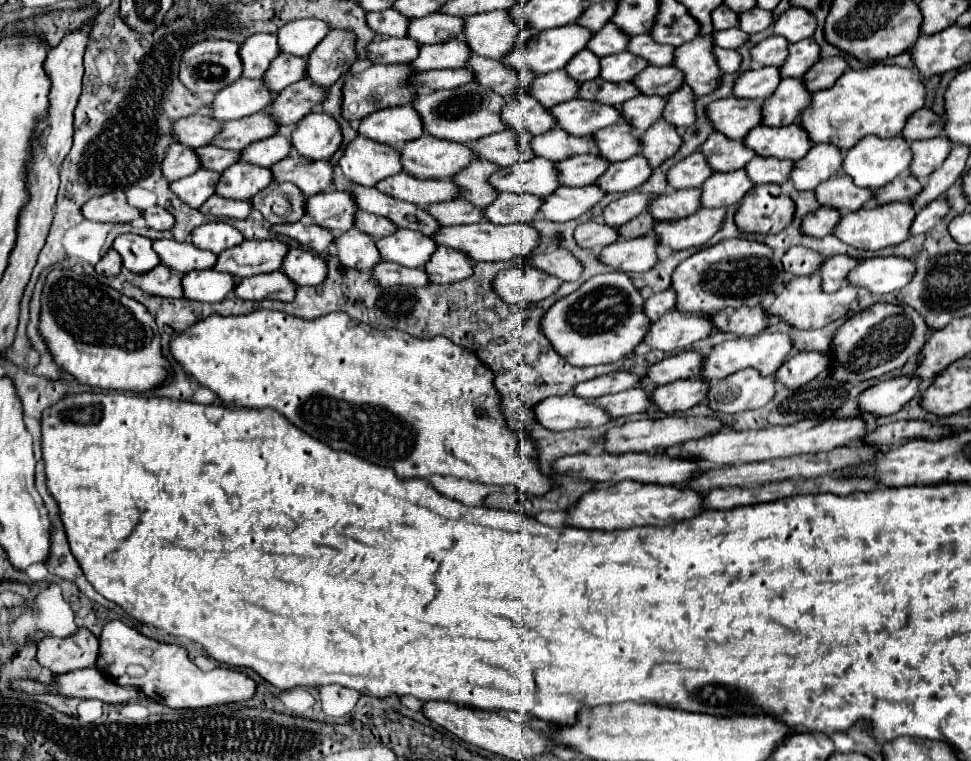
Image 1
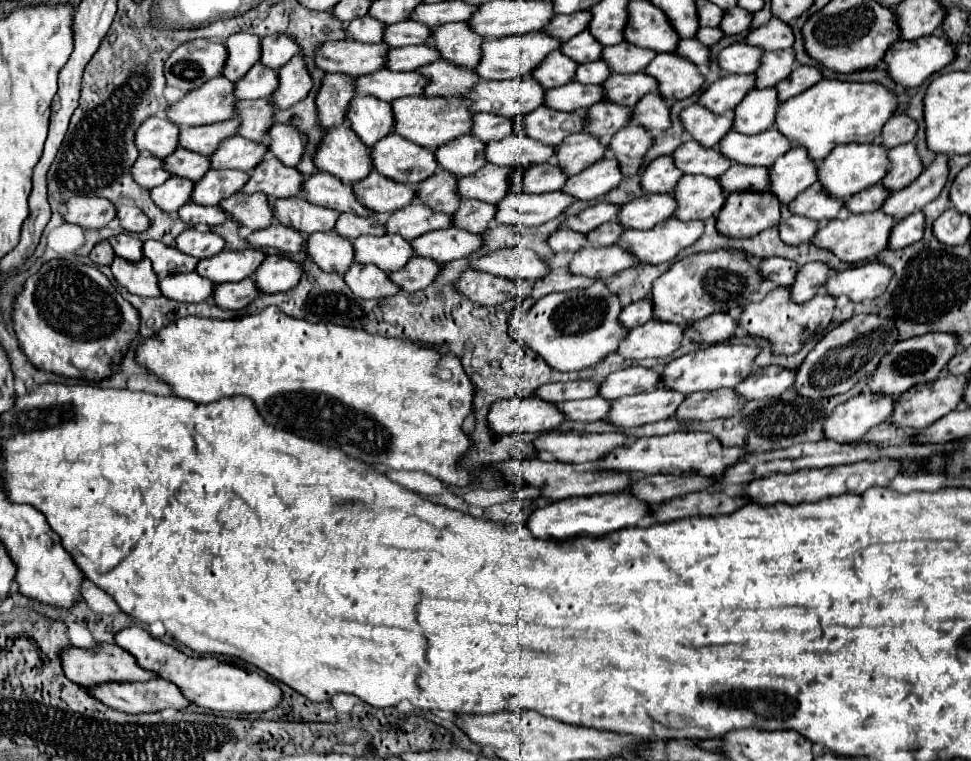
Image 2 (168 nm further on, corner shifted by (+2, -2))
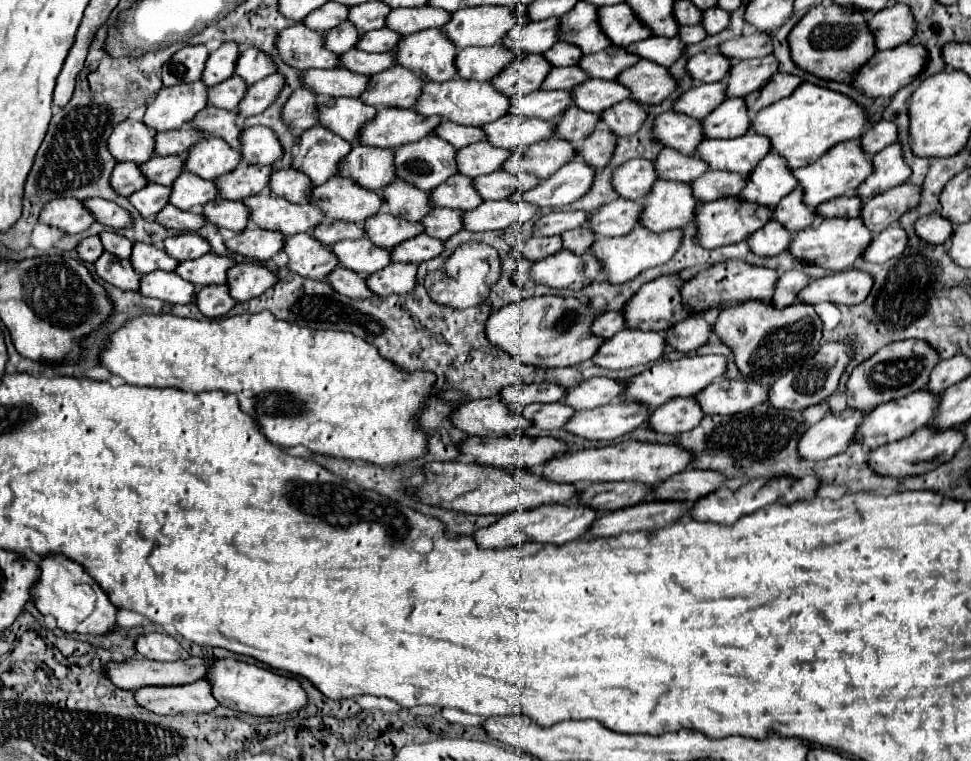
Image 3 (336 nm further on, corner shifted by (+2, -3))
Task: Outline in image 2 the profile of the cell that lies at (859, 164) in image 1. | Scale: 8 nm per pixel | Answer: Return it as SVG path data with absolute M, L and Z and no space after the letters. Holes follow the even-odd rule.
M850 143L836 147L822 163L818 163L818 179L834 197L850 197L866 187L882 183L890 167L888 149L882 143Z

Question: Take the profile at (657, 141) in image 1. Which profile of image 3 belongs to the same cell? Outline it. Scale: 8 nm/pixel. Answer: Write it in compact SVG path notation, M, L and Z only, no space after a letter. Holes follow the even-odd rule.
M598 124L586 136L586 140L582 142L582 146L576 148L576 154L582 156L588 166L592 166L596 170L602 170L608 164L610 156L612 156L614 140L616 140L616 136L604 124Z

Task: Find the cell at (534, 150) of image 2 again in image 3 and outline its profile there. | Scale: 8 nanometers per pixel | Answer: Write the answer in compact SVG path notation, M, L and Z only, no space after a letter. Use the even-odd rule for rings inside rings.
M474 142L456 150L456 172L468 178L490 174L498 170L498 164L502 164L506 156L510 156L510 152L498 152L498 148L490 148L486 142Z

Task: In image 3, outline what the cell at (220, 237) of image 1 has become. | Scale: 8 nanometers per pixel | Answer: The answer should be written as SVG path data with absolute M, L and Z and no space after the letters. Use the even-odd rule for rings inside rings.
M178 234L178 236L164 240L164 250L174 260L182 262L182 260L204 256L206 252L210 252L210 244L198 234Z

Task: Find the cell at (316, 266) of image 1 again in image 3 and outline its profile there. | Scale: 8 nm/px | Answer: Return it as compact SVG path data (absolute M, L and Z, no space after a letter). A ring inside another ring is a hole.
M244 262L234 264L226 272L226 286L228 294L236 302L248 302L260 296L266 288L274 286L274 272L258 262Z

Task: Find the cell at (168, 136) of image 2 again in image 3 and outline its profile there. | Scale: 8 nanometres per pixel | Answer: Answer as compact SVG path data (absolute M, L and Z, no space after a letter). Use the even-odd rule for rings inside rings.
M136 120L120 122L108 138L108 152L116 162L142 164L152 156L150 146L154 146L154 132Z

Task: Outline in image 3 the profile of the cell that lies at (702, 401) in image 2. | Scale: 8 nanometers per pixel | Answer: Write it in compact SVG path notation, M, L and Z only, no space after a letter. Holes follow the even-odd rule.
M674 398L656 408L646 426L658 434L682 434L692 430L702 420L702 410L694 398Z

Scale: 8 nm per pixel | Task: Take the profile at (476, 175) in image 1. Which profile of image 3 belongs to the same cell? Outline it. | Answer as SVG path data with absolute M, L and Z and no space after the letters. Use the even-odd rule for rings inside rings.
M400 180L390 182L382 190L382 200L388 214L410 222L420 222L426 210L432 210L428 192L418 192L418 188L410 188L410 184L402 184Z

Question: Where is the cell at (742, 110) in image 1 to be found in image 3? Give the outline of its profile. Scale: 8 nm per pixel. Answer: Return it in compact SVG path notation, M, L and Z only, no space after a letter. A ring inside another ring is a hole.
M672 110L654 118L652 138L664 148L672 148L686 156L694 154L694 148L704 140L702 126L698 120Z

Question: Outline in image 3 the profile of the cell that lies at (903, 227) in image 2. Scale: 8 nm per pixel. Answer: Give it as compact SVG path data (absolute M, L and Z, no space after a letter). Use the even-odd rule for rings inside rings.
M892 224L890 228L884 228L878 236L870 240L870 244L862 252L862 260L874 262L874 264L888 262L890 258L900 256L906 244L908 244L906 232L902 232L902 228Z

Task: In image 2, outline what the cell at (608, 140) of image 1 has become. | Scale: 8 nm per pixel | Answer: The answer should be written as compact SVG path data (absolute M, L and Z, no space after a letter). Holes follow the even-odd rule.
M574 133L556 147L556 159L566 175L578 175L586 167L606 157L608 147L590 133Z

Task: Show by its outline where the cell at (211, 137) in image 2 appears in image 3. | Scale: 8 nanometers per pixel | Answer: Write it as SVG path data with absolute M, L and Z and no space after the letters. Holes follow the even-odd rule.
M178 128L172 132L158 132L154 136L154 154L156 156L178 156L184 154L190 144L196 144L202 134L194 132L194 128Z

